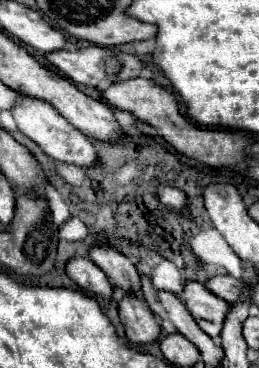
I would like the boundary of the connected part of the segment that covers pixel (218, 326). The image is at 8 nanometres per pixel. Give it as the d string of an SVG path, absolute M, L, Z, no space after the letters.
M188 282L180 296L182 296L182 300L186 300L186 306L192 312L198 326L212 338L220 336L224 320L230 310L230 304L226 300L218 298L216 294L212 294L200 282Z

